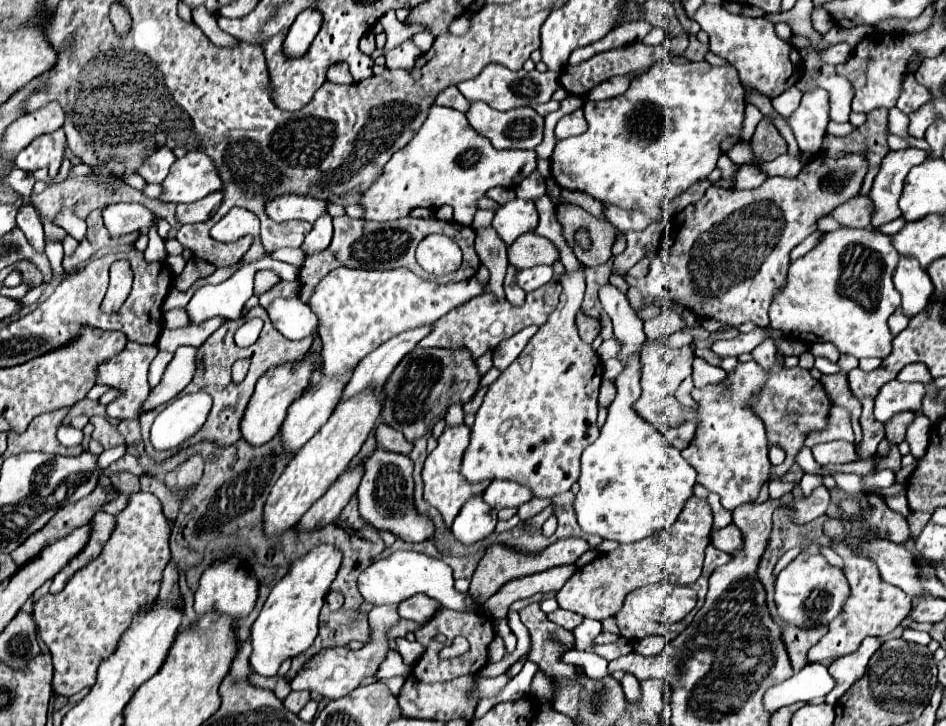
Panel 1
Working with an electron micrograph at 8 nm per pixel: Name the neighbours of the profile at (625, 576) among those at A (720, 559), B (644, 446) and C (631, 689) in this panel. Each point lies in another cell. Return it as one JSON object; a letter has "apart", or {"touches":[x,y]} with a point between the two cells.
{"A":{"touches":[704,560]},"B":{"touches":[662,529]},"C":"apart"}

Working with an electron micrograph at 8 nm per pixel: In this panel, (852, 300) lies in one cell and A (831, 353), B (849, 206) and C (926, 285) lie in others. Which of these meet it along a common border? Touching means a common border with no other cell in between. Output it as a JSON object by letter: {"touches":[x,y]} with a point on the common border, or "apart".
{"A":{"touches":[830,342]},"B":{"touches":[854,227]},"C":{"touches":[893,282]}}

